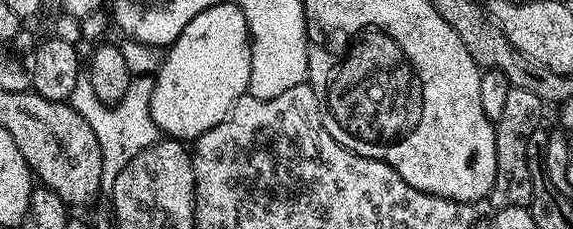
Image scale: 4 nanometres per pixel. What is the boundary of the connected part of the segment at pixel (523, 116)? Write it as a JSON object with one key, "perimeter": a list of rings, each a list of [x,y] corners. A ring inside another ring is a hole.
{"perimeter":[[[511,87],[504,102],[504,111],[494,126],[496,143],[496,179],[492,179],[492,191],[488,198],[491,210],[504,207],[527,207],[534,197],[532,175],[530,174],[531,157],[528,155],[528,139],[532,131],[543,124],[542,109],[544,103],[536,95],[523,89]]]}

